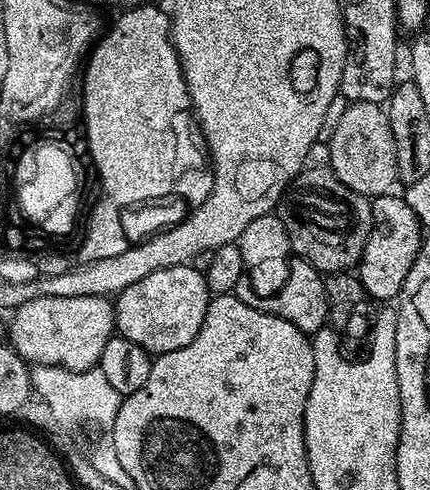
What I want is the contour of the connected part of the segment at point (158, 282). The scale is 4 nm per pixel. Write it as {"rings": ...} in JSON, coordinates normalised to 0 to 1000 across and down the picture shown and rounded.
{"rings":[[[444,537],[370,547],[267,606],[270,678],[321,698],[347,722],[423,714],[423,706],[451,698],[470,649],[479,649],[486,610],[474,559],[451,551]]]}

